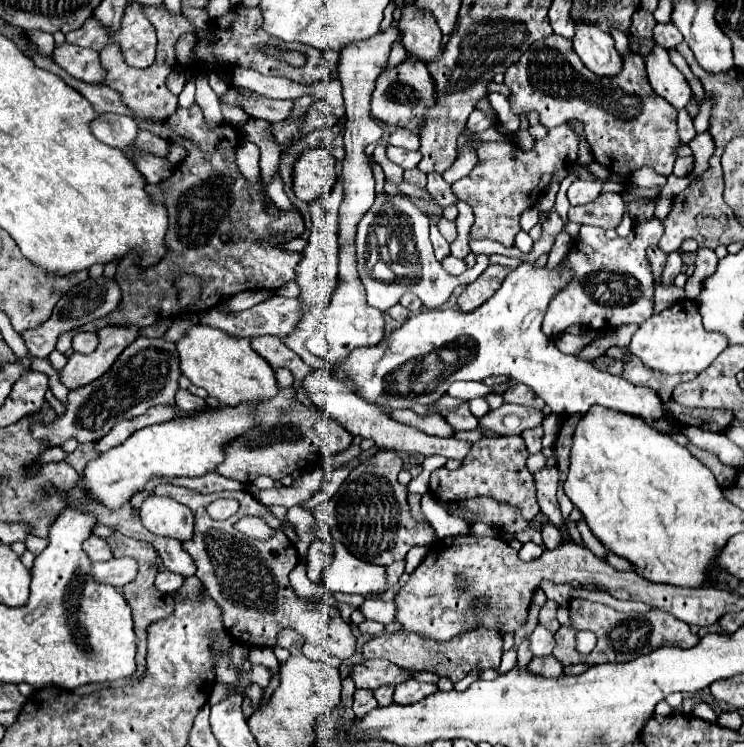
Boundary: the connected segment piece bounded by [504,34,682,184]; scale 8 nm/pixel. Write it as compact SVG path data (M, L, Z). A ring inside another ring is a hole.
M552 34L550 38L542 38L534 42L534 46L530 46L530 50L526 50L516 64L506 68L504 84L510 88L508 100L514 114L518 116L534 110L540 116L540 124L544 124L546 128L554 128L562 124L562 120L580 120L584 124L584 134L592 148L594 160L610 168L610 172L618 172L626 176L628 184L632 184L630 174L642 166L650 166L664 176L672 174L676 148L682 146L682 140L678 136L678 128L674 122L676 110L668 102L662 102L662 98L654 94L654 90L650 90L646 70L644 70L644 60L640 54L628 54L624 58L624 68L622 68L622 74L618 74L618 78L598 78L596 74L590 74L586 66L582 66L570 40Z

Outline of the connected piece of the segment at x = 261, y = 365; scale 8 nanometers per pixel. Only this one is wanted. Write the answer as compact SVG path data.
M190 326L188 334L176 342L180 356L180 370L194 386L200 386L208 396L216 398L220 406L238 406L238 404L260 404L268 402L278 394L278 384L274 370L268 362L262 362L254 350L250 350L250 340L230 338L222 330L210 326Z

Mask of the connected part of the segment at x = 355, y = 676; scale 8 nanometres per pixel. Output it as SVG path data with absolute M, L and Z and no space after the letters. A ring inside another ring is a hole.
M366 660L352 670L352 680L358 688L376 690L380 686L398 686L414 678L412 670L404 670L388 660Z

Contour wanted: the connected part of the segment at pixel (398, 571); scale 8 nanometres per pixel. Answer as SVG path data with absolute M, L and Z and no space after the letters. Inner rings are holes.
M400 562L400 564L390 564L390 566L388 566L388 582L386 582L386 586L377 594L382 594L386 592L386 590L390 590L390 588L400 580L402 572L404 572L404 564L402 564L402 562Z

